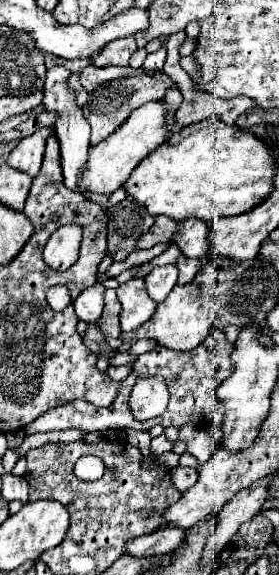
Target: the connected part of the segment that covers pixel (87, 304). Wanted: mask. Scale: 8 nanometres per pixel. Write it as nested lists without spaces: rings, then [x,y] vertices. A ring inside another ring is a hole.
[[[95,283],[95,285],[83,289],[79,299],[73,301],[75,313],[77,313],[77,317],[81,321],[97,323],[101,319],[101,313],[103,313],[103,293],[105,293],[105,287],[101,283]]]

